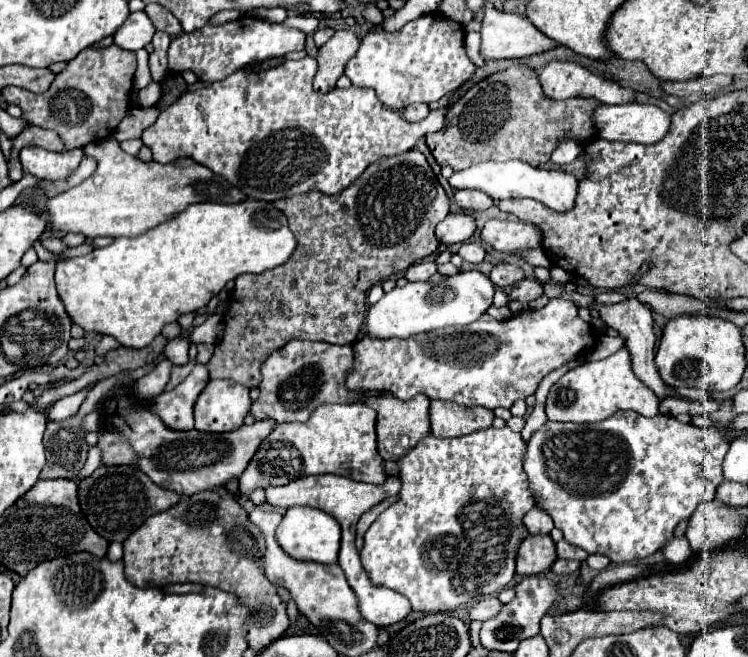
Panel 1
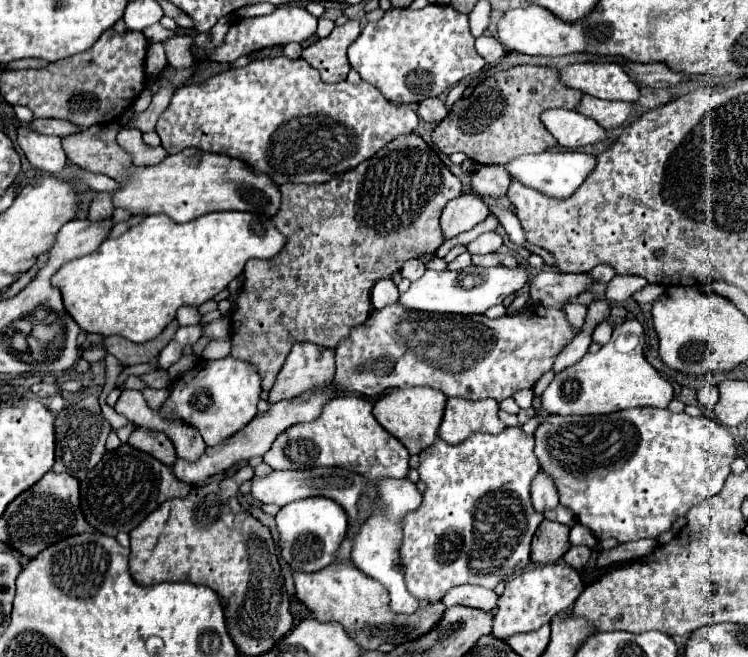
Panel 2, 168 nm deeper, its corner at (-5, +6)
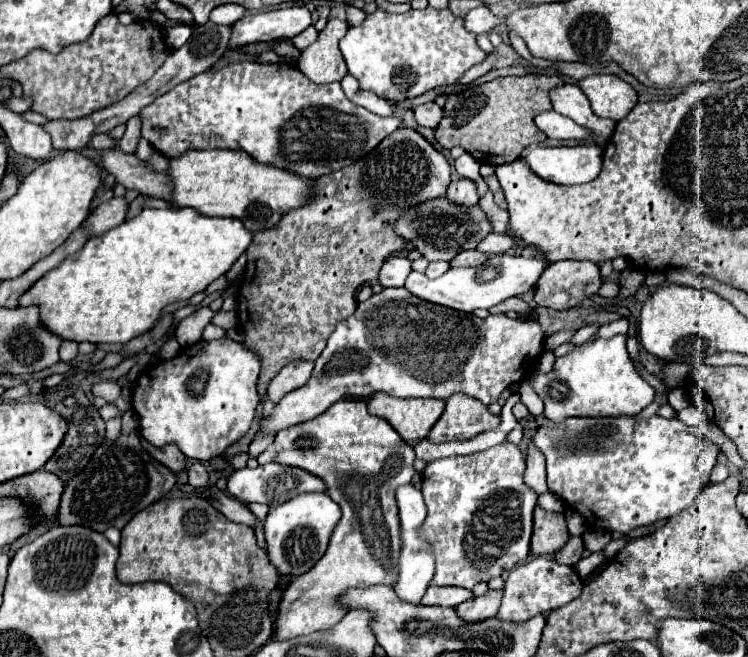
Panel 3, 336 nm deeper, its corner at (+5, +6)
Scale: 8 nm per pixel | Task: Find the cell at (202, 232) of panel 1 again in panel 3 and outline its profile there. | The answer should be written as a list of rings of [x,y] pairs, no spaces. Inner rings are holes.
[[[144,208],[138,216],[104,232],[104,236],[90,238],[82,250],[46,272],[18,298],[18,306],[38,306],[44,326],[62,340],[126,344],[134,336],[148,332],[162,308],[180,300],[190,300],[218,276],[226,274],[240,254],[246,252],[250,242],[252,234],[236,218],[200,216],[194,208]]]

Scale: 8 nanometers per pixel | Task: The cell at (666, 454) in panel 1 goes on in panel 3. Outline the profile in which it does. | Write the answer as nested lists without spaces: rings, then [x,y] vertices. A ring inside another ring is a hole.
[[[656,414],[644,420],[636,420],[632,416],[566,418],[560,424],[550,422],[548,426],[538,428],[532,442],[546,456],[550,492],[574,506],[590,522],[590,526],[610,532],[618,530],[624,534],[638,526],[672,518],[688,508],[698,492],[702,492],[702,488],[708,484],[710,470],[714,468],[716,456],[720,452],[718,446],[708,442],[704,436],[690,434],[688,426],[678,418],[668,420]],[[568,452],[574,452],[576,458],[566,458]]]

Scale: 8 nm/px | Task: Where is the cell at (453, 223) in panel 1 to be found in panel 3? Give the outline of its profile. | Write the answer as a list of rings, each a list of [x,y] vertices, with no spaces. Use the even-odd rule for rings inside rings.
[[[460,178],[460,180],[452,180],[448,186],[448,194],[446,194],[454,204],[460,206],[472,206],[478,202],[478,192],[476,192],[476,182],[468,180],[468,178]]]

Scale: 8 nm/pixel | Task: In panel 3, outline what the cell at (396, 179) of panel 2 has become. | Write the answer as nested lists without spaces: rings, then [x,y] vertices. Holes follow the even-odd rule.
[[[398,128],[362,160],[320,176],[316,180],[318,196],[312,204],[288,212],[276,228],[252,238],[238,300],[238,328],[246,334],[244,342],[262,360],[260,396],[266,396],[270,380],[284,364],[290,360],[314,362],[320,356],[336,324],[354,314],[358,286],[376,280],[384,260],[404,248],[404,240],[392,230],[394,220],[410,204],[444,196],[448,184],[446,156],[420,132]]]

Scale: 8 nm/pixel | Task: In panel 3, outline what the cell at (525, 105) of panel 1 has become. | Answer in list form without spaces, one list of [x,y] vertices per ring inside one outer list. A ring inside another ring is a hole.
[[[528,74],[528,76],[506,76],[506,78],[498,78],[486,84],[480,84],[476,88],[464,90],[460,94],[450,94],[446,98],[446,106],[444,106],[444,118],[440,120],[438,128],[436,128],[436,140],[442,148],[454,148],[454,146],[462,146],[466,152],[470,152],[478,162],[482,164],[506,164],[506,162],[514,162],[522,156],[522,150],[530,144],[540,144],[546,140],[546,134],[540,132],[534,124],[534,116],[546,110],[552,110],[550,104],[550,88],[562,84],[562,78],[556,74]]]

